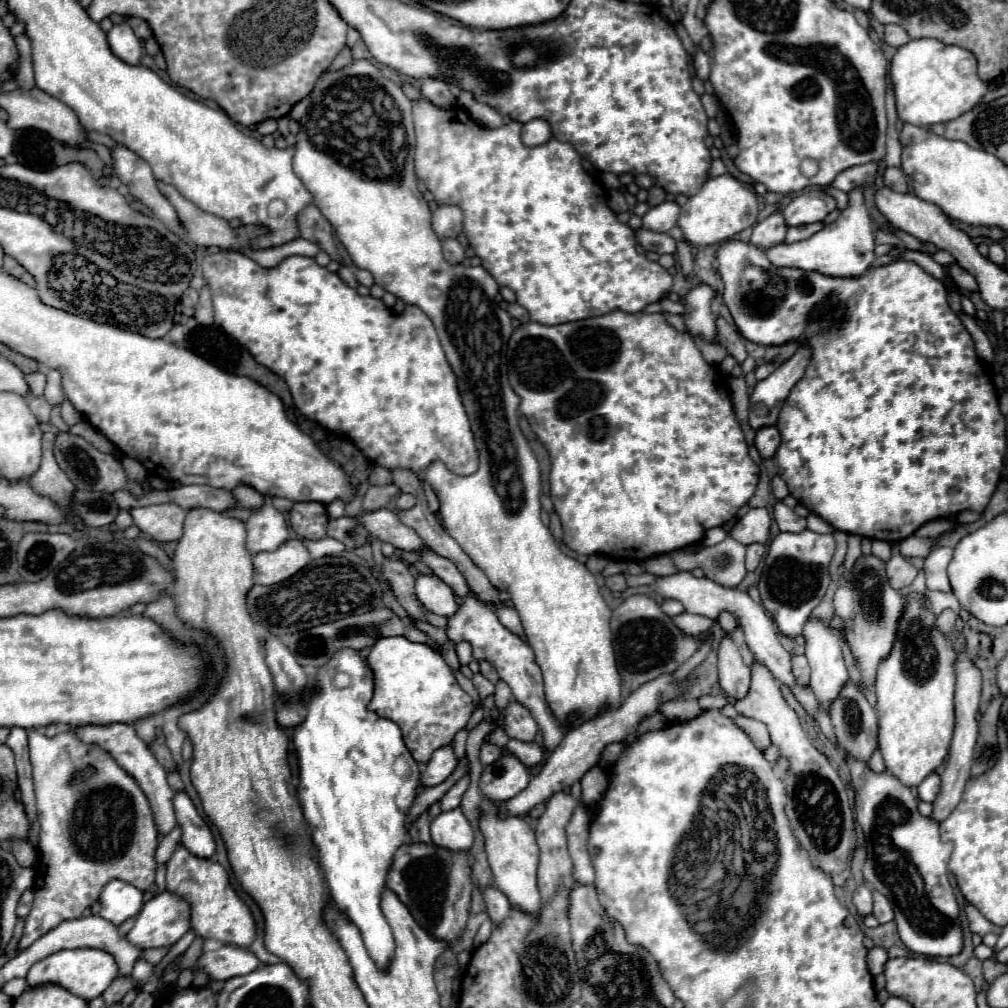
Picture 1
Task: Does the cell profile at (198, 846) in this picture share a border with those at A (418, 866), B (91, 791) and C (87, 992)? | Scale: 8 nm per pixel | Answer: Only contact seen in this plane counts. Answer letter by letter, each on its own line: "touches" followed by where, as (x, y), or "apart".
A: apart
B: apart
C: apart

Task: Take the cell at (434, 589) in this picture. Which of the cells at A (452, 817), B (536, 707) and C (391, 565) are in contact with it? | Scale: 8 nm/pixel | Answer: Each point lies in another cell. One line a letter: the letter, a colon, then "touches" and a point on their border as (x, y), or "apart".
A: apart
B: touches (455, 612)
C: touches (423, 604)

